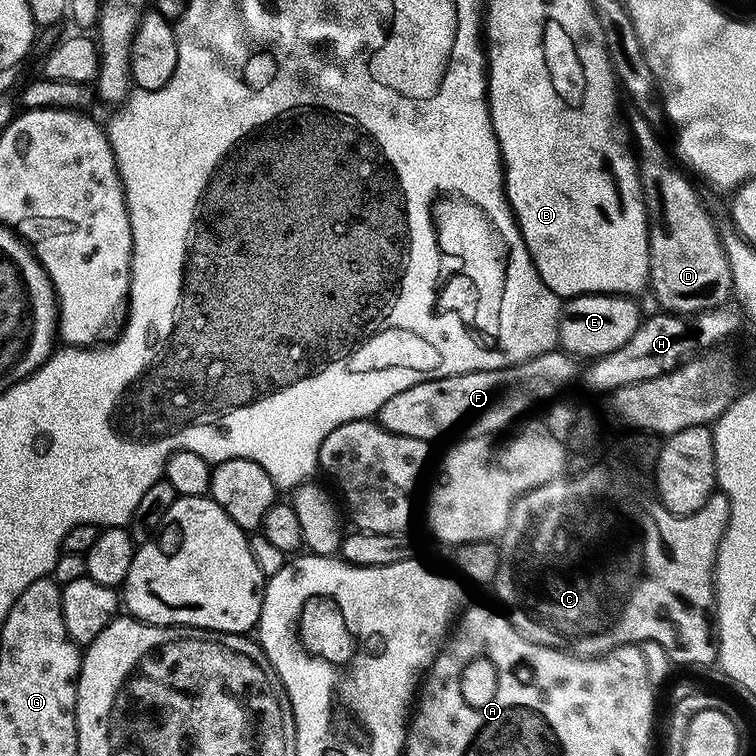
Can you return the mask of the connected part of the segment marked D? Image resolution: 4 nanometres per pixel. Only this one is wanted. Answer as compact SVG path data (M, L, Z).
M629 111L626 116L626 127L631 143L634 145L636 165L640 171L640 188L644 191L644 205L648 207L648 253L650 254L650 270L648 282L650 292L656 295L663 311L677 316L692 316L695 312L705 312L711 308L719 308L729 303L732 291L732 275L730 274L730 258L726 258L726 250L722 246L720 228L712 221L706 205L700 201L696 188L679 172L673 153L664 149L662 141L656 137L653 121L647 120L640 112Z

